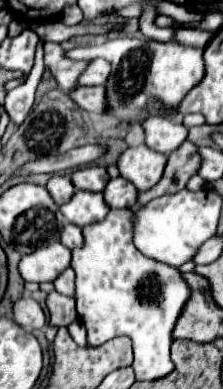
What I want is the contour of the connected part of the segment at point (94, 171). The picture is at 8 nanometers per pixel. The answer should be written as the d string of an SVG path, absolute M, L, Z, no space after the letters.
M88 165L72 173L72 185L74 189L86 189L86 191L102 191L106 187L108 173L102 165Z

